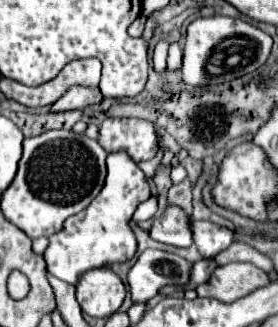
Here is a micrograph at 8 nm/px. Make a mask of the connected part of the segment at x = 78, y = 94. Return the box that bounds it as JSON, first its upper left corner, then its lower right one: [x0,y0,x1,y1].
[50,86,102,112]

